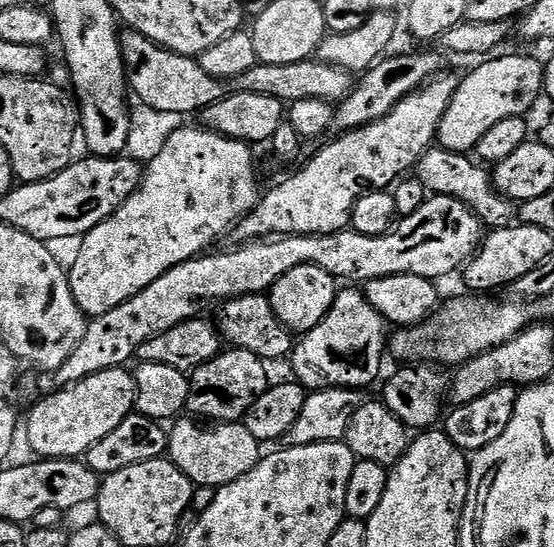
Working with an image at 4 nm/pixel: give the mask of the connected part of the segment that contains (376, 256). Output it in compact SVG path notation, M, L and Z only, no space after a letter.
M436 194L427 197L423 206L416 208L416 212L405 215L394 229L384 236L364 236L352 228L347 228L337 230L334 234L291 234L278 236L273 240L255 240L239 245L237 247L239 250L230 250L227 254L210 252L172 268L167 274L160 276L160 280L148 284L148 288L144 288L124 304L112 308L112 312L93 319L86 327L84 340L76 344L76 352L72 352L68 360L64 360L64 364L56 374L57 377L63 378L61 380L63 383L73 384L101 370L117 370L125 367L126 361L137 355L144 340L152 340L152 336L160 336L160 332L168 332L168 328L176 328L176 324L184 324L188 320L205 315L209 306L217 307L227 302L229 298L245 294L266 294L276 284L276 280L280 280L284 272L292 272L292 268L301 266L324 268L324 272L328 272L334 279L347 278L350 281L347 283L350 284L365 284L377 278L397 274L411 274L439 280L438 278L448 277L453 270L461 271L474 257L474 252L483 237L484 227L468 207L460 204L460 200Z

